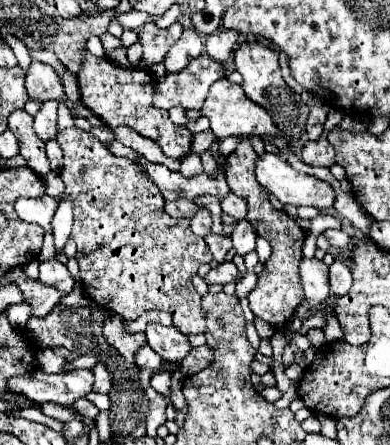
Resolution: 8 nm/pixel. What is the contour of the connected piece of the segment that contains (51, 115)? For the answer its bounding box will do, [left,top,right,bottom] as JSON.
[34,101,56,141]

